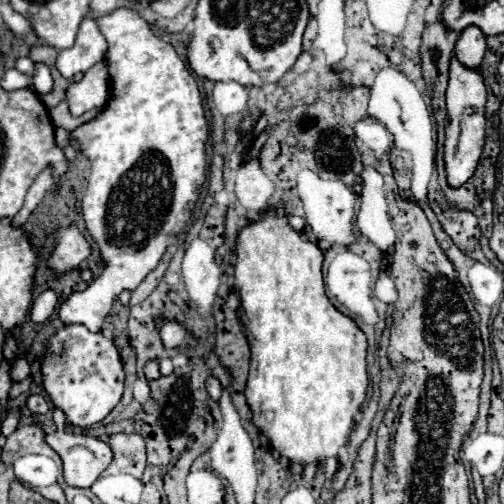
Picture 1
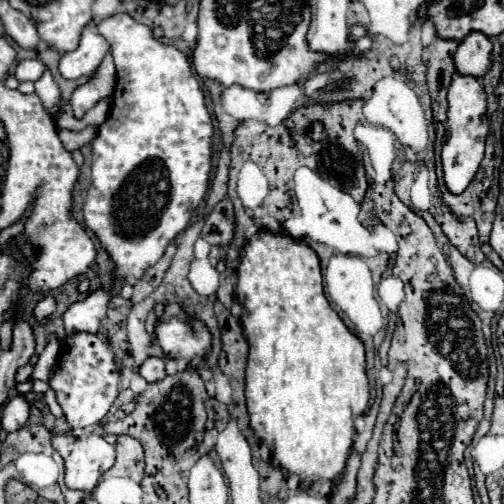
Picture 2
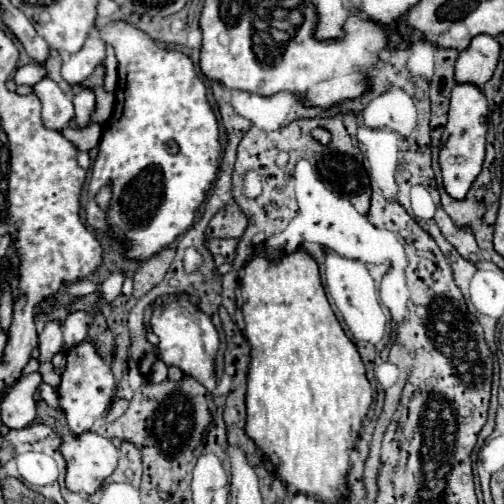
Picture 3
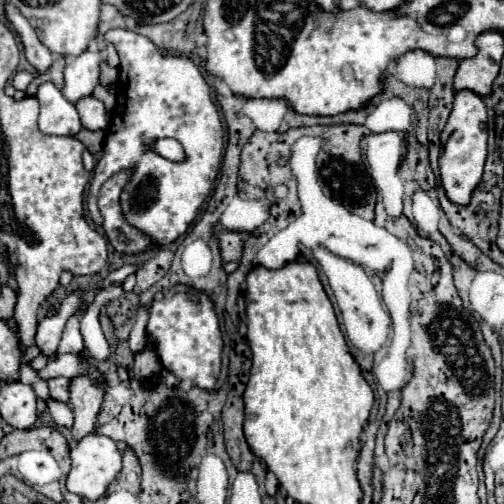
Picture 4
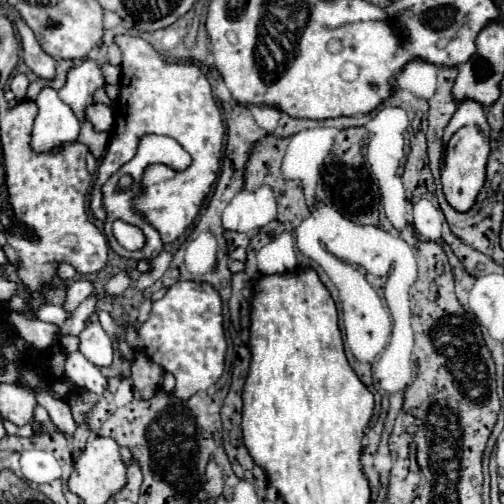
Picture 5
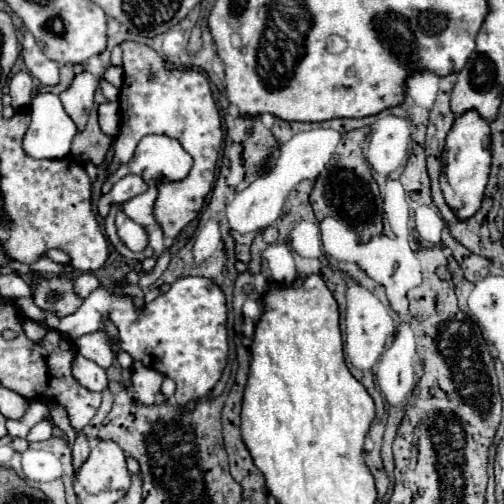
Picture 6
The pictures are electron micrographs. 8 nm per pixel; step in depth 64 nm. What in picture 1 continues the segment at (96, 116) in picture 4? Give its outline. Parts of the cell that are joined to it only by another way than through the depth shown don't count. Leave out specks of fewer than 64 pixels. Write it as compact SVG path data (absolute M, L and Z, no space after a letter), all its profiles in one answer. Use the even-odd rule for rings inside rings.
M106 60L90 68L80 82L70 84L70 88L66 90L66 100L70 104L72 116L82 116L92 108L104 106L108 102L108 96L110 96L110 76Z

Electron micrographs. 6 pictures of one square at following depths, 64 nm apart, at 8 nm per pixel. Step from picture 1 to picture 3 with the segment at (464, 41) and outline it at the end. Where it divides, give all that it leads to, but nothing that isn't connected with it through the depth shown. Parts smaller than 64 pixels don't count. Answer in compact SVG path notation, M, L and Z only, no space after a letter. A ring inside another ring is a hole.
M478 34L470 48L460 52L454 78L458 84L476 84L482 88L494 74L500 58L500 42L490 34Z

